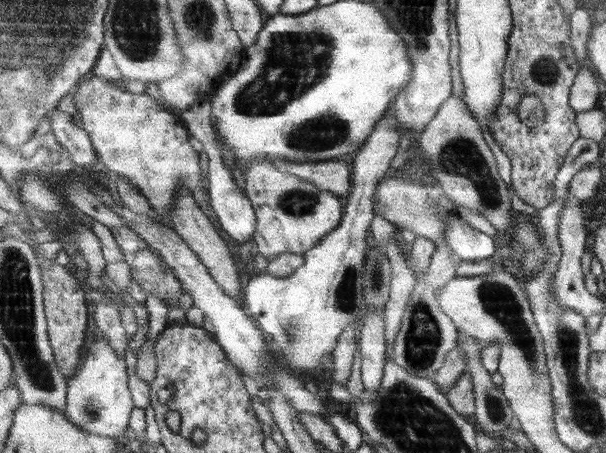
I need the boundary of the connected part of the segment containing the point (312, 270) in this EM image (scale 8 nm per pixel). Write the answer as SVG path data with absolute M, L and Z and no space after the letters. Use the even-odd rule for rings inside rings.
M392 104L392 108L388 110L388 114L386 114L383 120L378 122L378 126L375 127L374 133L370 136L370 138L367 139L366 144L364 144L364 146L358 151L353 163L351 164L352 179L355 183L351 187L349 196L347 196L342 224L339 225L334 231L331 231L329 235L324 236L317 246L314 246L310 251L307 251L304 254L305 262L303 263L303 266L298 268L291 276L276 277L269 274L259 274L257 277L251 278L248 282L248 285L244 289L244 300L242 305L243 310L245 310L245 312L247 312L248 315L258 324L260 330L263 330L263 332L267 334L266 340L269 340L269 336L271 336L271 348L273 348L277 354L280 354L282 361L288 364L289 367L291 367L291 369L293 369L293 371L295 371L298 375L300 373L305 374L305 376L313 376L313 370L320 368L320 362L325 360L325 356L329 356L329 354L334 352L339 337L341 334L343 334L343 332L345 332L345 329L350 324L360 323L362 317L368 312L368 302L366 301L366 296L364 294L364 270L366 270L366 258L369 247L367 246L367 242L365 240L367 240L367 232L369 232L372 220L374 220L376 215L374 209L374 198L376 198L376 192L378 192L379 183L383 181L383 178L385 179L385 175L388 174L389 170L391 170L391 160L397 156L397 152L399 152L399 140L402 140L401 134L399 134L399 130L397 130L397 127L399 127L399 122L397 121L395 126L392 128L389 126L389 117L394 117L393 112L394 107Z

